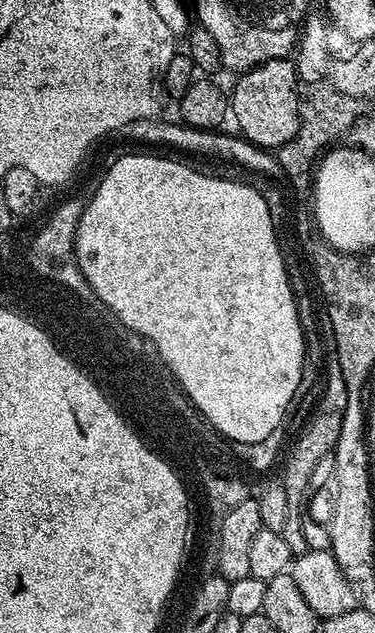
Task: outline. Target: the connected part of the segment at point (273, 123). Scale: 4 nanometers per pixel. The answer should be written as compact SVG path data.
M292 60L268 61L246 69L231 89L231 117L237 120L240 136L260 149L280 150L296 136L300 127L297 66Z

